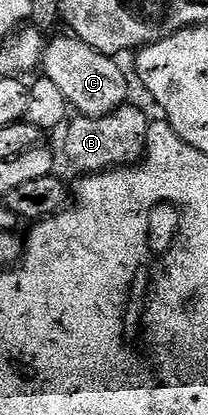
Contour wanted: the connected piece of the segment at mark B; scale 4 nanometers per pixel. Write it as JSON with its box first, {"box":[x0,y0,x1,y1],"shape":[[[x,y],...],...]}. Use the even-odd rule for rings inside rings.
{"box":[65,103,152,174],"shape":[[[125,103],[102,118],[78,115],[65,126],[66,157],[79,169],[79,174],[105,173],[108,169],[137,165],[145,158],[152,121],[151,118],[146,118],[144,110],[137,109],[132,104]]]}

